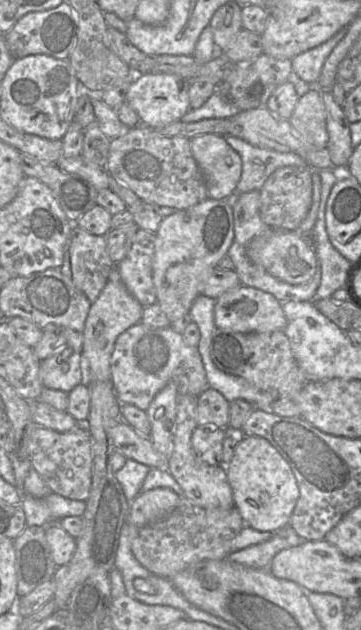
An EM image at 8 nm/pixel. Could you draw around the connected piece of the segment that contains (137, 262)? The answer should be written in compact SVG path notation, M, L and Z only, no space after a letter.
M139 229L126 257L115 265L122 283L145 308L157 301L152 277L155 233Z

